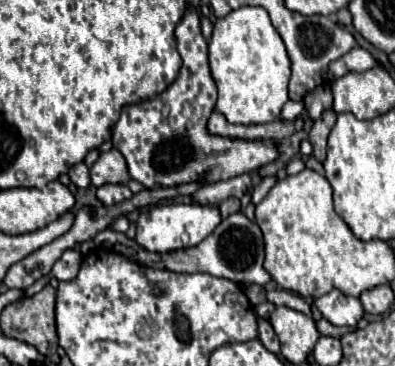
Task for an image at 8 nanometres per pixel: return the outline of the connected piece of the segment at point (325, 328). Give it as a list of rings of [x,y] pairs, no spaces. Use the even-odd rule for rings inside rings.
[[[320,318],[320,320],[316,320],[316,328],[318,328],[318,332],[320,334],[324,334],[324,336],[336,336],[336,338],[340,338],[344,332],[353,332],[356,330],[355,327],[336,327],[332,326],[326,318]]]

